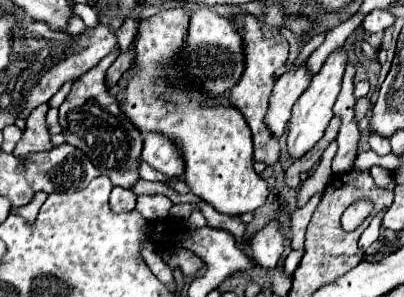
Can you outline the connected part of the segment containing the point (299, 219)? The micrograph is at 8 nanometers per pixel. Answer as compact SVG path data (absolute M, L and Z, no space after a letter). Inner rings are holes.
M314 194L314 196L306 202L306 206L298 208L298 210L292 214L292 224L290 224L290 228L292 228L292 242L290 242L290 244L292 244L294 250L304 250L306 228L308 228L308 224L310 224L310 218L312 218L312 214L314 214L320 198L322 198L322 194Z

